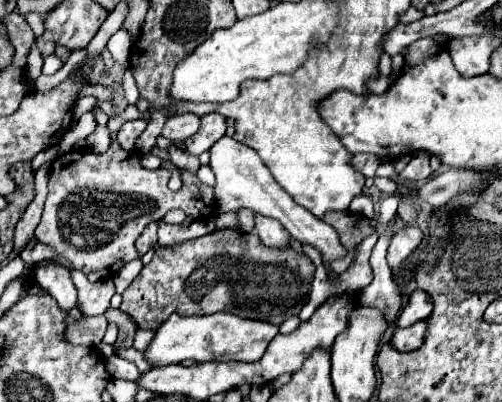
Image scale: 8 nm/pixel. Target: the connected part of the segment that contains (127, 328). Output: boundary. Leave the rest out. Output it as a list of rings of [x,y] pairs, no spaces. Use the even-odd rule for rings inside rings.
[[[109,308],[109,310],[105,312],[105,318],[107,318],[109,322],[113,322],[113,324],[119,326],[119,338],[117,338],[117,342],[115,342],[115,348],[119,348],[119,346],[131,346],[135,334],[137,334],[137,324],[129,318],[129,314],[125,314],[125,312],[121,312],[121,310]]]

